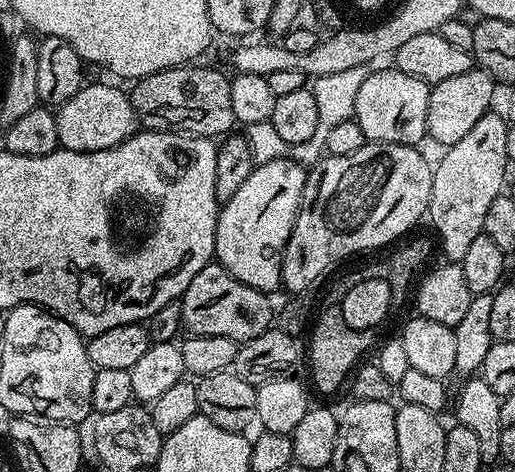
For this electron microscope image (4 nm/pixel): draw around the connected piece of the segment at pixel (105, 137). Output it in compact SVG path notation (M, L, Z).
M93 82L82 85L71 100L67 100L56 111L59 128L59 146L71 152L99 152L115 148L127 140L138 129L137 114L133 110L133 100L117 86L108 86L105 82Z

